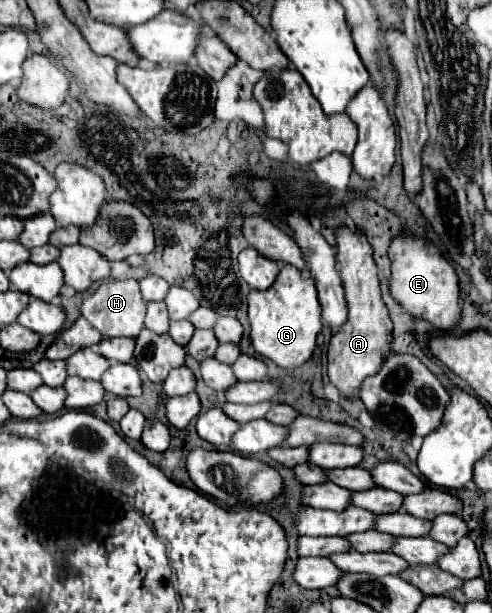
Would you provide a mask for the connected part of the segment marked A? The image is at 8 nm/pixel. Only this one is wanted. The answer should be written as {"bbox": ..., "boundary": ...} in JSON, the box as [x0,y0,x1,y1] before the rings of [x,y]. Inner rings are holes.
{"bbox":[327,230,393,398],"boundary":[[[337,230],[337,268],[349,304],[349,318],[347,324],[337,334],[333,334],[329,342],[327,374],[343,398],[359,398],[357,388],[361,390],[361,382],[377,374],[377,370],[381,370],[385,364],[387,354],[391,352],[393,322],[379,292],[379,276],[373,262],[373,250],[359,230]]]}

